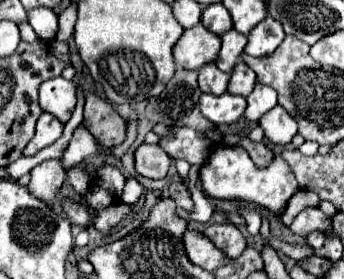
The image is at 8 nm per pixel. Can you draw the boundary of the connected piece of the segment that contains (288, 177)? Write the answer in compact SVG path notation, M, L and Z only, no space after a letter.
M216 146L208 158L208 162L200 168L202 190L212 198L230 198L230 200L244 200L254 202L272 214L286 206L286 202L300 190L298 182L290 170L290 166L280 158L280 154L272 160L266 168L256 168L244 148L230 148L230 146Z

